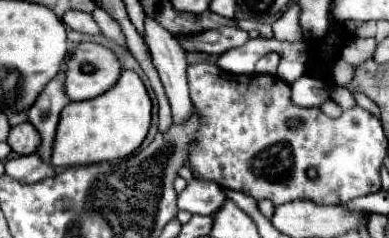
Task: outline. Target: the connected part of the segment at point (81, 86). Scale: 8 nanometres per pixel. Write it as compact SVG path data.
M78 43L66 59L66 95L70 101L92 99L108 91L122 67L110 49L96 43Z

